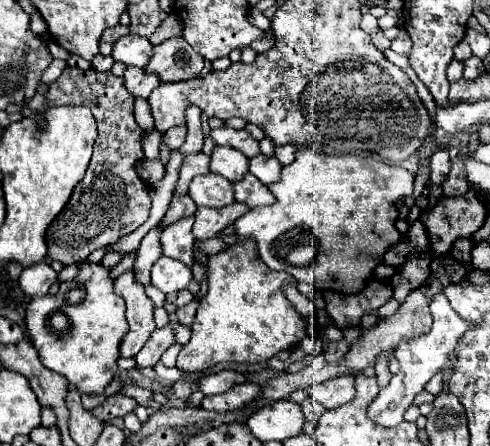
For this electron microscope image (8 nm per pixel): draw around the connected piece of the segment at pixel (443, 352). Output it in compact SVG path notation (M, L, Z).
M438 292L432 302L430 302L430 312L432 312L432 318L434 318L434 324L432 324L432 330L426 334L426 336L420 336L420 338L412 338L404 344L400 344L396 348L396 358L400 362L400 372L390 380L390 384L386 388L382 388L378 392L378 396L372 400L372 404L368 406L368 416L380 424L380 426L398 426L402 420L404 420L404 412L406 408L412 404L414 396L418 392L422 392L424 384L438 372L442 370L446 364L448 364L448 356L450 352L454 352L458 340L462 338L462 334L468 330L468 322L464 318L460 318L452 306L448 304L448 298Z

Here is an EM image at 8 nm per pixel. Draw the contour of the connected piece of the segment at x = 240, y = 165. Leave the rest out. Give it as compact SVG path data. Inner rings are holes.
M216 146L210 156L210 170L228 178L230 182L238 182L248 174L248 158L234 148Z

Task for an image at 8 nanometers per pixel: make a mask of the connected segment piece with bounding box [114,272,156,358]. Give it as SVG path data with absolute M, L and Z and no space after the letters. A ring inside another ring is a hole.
M124 272L122 276L116 278L116 294L124 298L126 302L126 318L130 324L130 332L122 340L120 352L124 358L134 358L136 352L146 344L148 336L156 330L154 324L154 306L150 298L146 296L144 288L136 284L132 272Z

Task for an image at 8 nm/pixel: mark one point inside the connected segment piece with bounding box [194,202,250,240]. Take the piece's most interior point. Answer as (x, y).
(209, 222)

